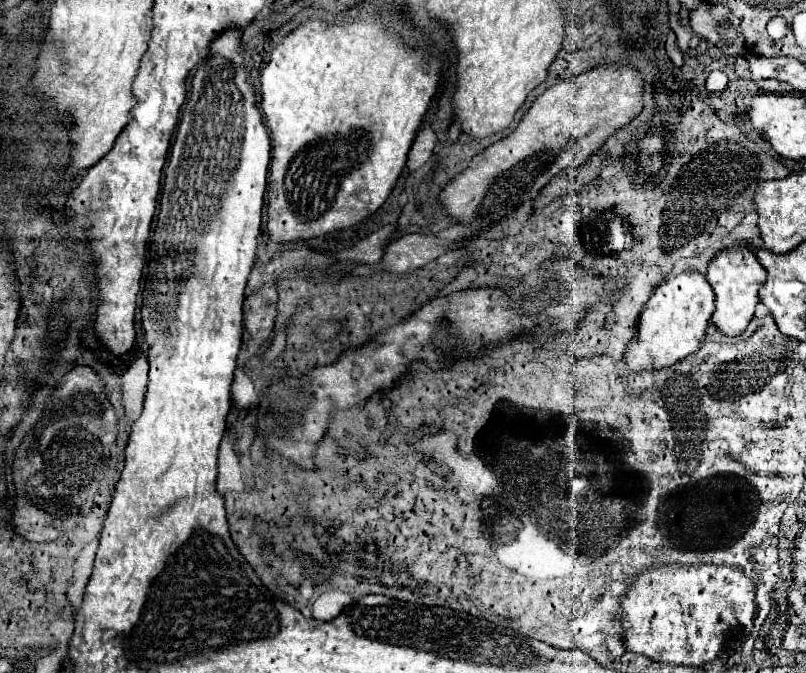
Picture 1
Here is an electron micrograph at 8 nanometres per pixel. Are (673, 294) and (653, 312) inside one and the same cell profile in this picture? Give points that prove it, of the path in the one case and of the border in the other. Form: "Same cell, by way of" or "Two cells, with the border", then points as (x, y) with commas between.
Same cell, by way of (668, 307)

